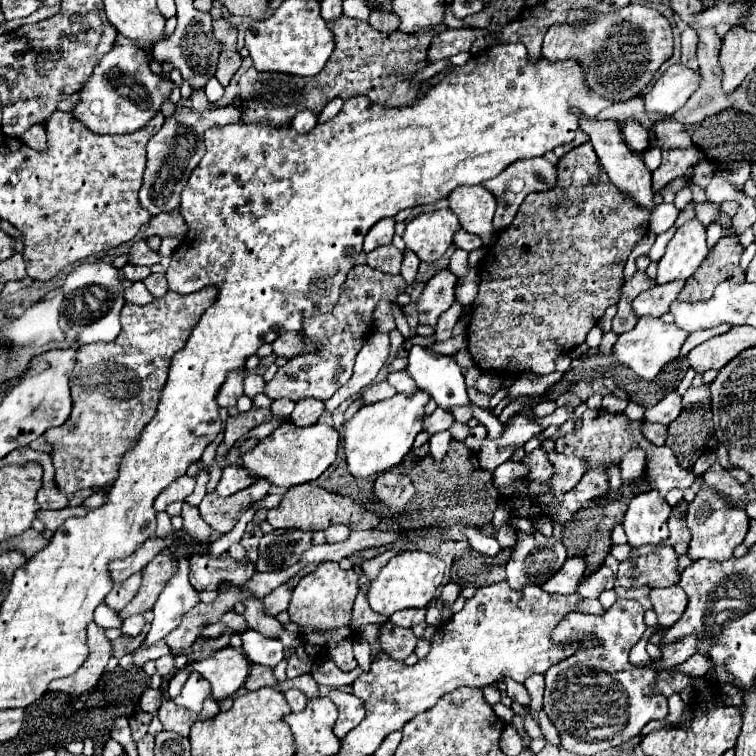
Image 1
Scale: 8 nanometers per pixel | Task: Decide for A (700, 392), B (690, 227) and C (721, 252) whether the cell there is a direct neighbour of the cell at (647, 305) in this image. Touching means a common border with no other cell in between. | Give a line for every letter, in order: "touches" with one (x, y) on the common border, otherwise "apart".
A: apart
B: touches (671, 281)
C: touches (682, 289)

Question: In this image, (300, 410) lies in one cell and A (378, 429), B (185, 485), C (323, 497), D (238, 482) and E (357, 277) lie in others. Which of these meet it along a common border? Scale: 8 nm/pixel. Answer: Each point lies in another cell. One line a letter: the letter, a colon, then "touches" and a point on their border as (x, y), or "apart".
A: apart
B: apart
C: apart
D: apart
E: touches (311, 396)

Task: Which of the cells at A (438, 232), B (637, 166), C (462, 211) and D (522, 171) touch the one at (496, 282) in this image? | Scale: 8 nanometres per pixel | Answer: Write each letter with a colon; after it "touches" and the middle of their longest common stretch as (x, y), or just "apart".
A: apart
B: touches (612, 182)
C: touches (492, 240)
D: touches (531, 193)

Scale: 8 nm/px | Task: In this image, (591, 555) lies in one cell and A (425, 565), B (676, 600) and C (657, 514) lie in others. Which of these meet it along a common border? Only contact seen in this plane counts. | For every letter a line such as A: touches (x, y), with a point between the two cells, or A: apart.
A: apart
B: apart
C: touches (629, 501)

